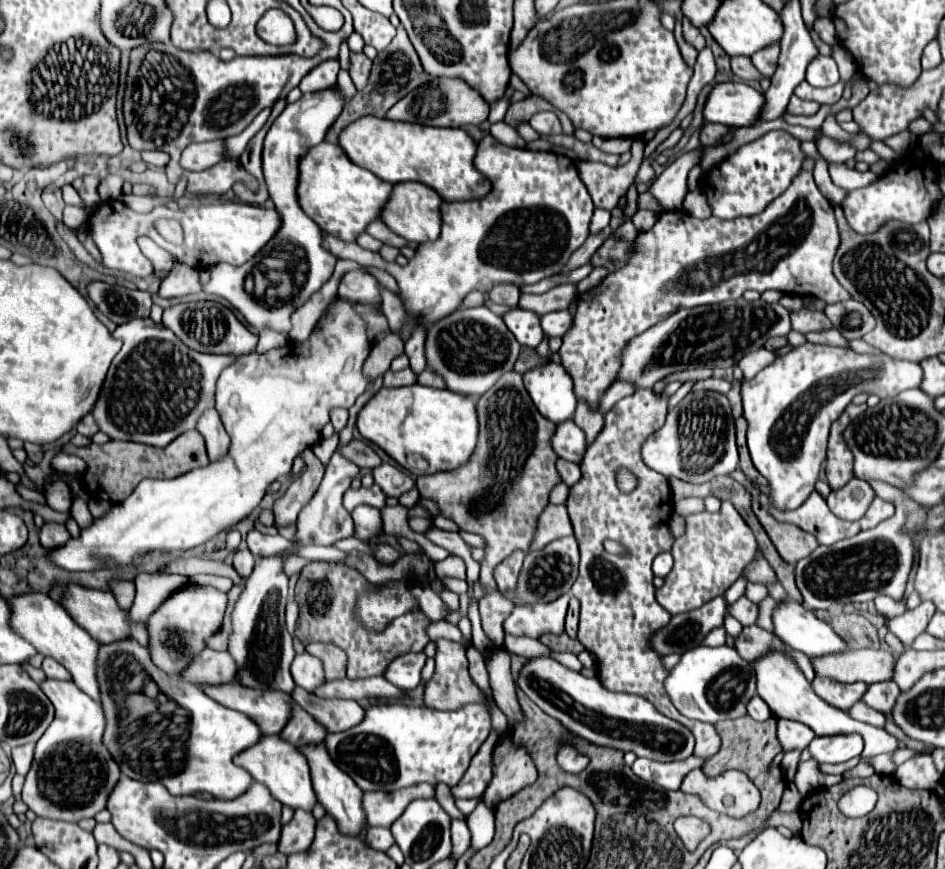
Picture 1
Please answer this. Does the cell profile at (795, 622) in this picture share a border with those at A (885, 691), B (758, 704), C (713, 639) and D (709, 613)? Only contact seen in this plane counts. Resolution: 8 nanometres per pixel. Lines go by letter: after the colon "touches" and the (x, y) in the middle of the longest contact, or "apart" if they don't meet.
A: apart
B: apart
C: apart
D: apart

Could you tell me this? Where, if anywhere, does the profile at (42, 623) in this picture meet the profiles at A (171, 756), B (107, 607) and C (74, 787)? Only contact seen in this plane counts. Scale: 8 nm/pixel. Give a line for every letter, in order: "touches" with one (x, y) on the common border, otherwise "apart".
A: touches (95, 673)
B: touches (78, 624)
C: touches (83, 692)

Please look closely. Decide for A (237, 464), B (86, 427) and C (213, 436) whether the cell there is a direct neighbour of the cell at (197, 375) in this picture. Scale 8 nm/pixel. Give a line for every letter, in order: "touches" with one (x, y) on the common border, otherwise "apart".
A: touches (218, 379)
B: touches (96, 421)
C: touches (201, 416)

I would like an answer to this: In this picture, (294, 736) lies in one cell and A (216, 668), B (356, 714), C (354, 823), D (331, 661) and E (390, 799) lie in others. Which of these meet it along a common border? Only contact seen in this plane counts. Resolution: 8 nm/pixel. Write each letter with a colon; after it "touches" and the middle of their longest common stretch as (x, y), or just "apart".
A: apart
B: touches (311, 716)
C: touches (310, 745)
D: apart
E: apart

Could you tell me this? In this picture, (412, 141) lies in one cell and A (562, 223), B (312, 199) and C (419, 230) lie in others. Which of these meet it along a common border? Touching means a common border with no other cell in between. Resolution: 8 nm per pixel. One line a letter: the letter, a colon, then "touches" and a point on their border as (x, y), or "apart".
A: touches (478, 172)
B: touches (362, 166)
C: touches (422, 184)

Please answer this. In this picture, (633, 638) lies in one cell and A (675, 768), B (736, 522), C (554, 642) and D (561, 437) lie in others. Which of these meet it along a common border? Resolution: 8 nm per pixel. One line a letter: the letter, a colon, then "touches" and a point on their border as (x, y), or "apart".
A: touches (699, 755)
B: touches (661, 604)
C: touches (581, 643)
D: touches (584, 455)

